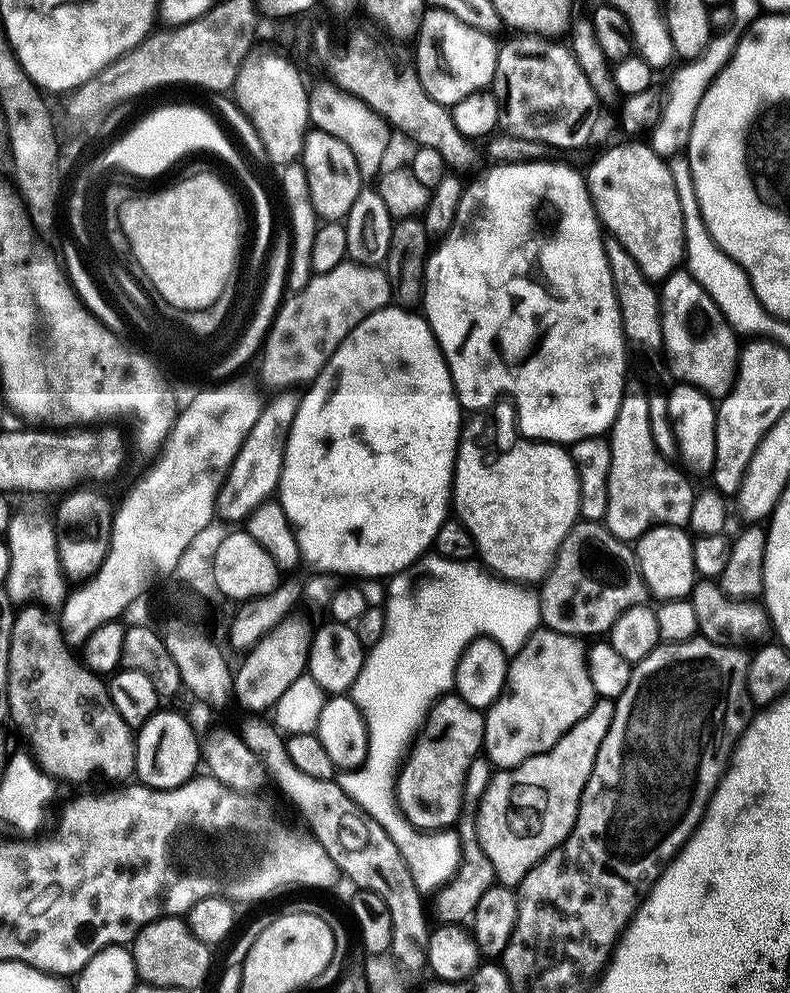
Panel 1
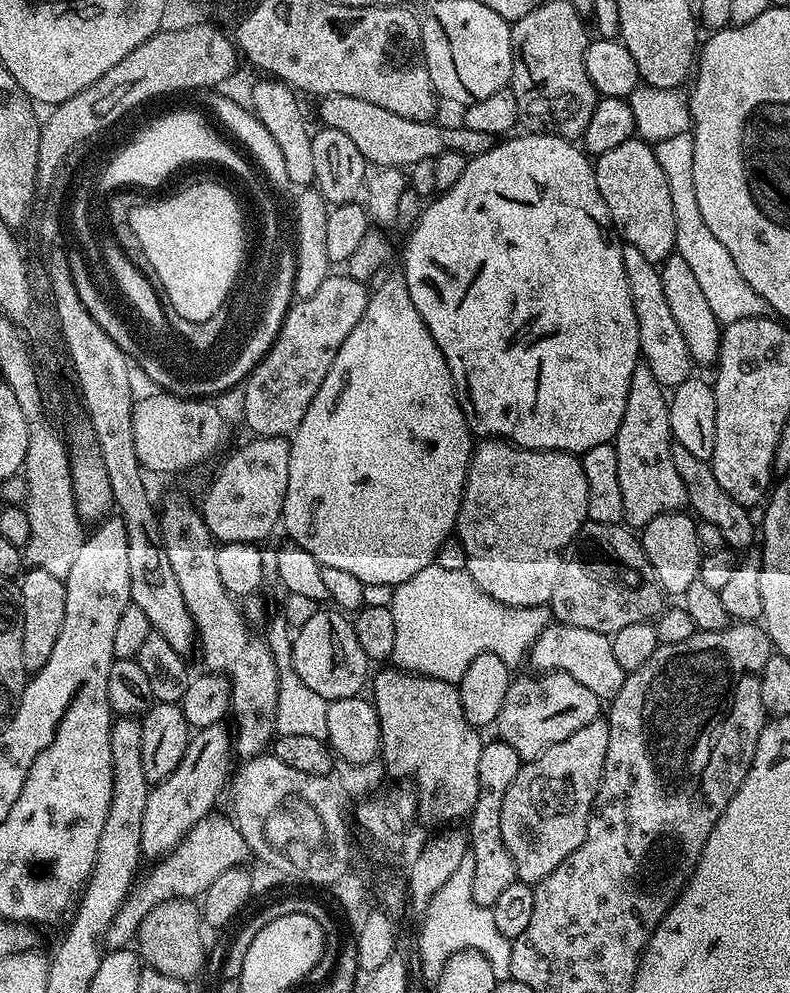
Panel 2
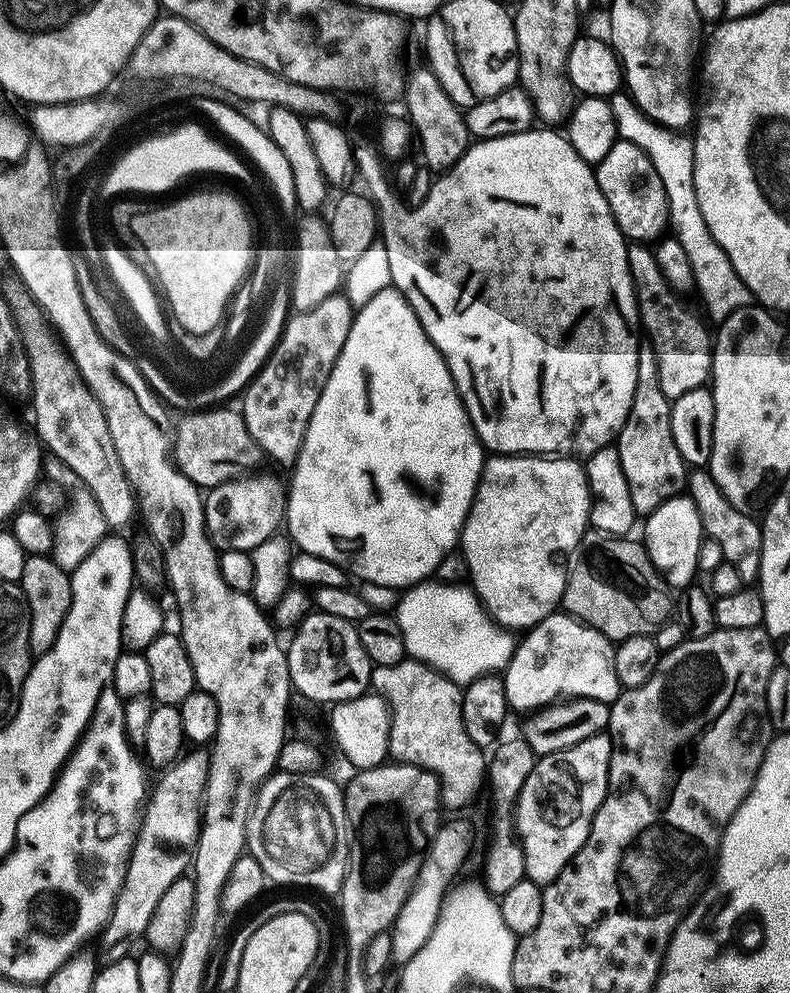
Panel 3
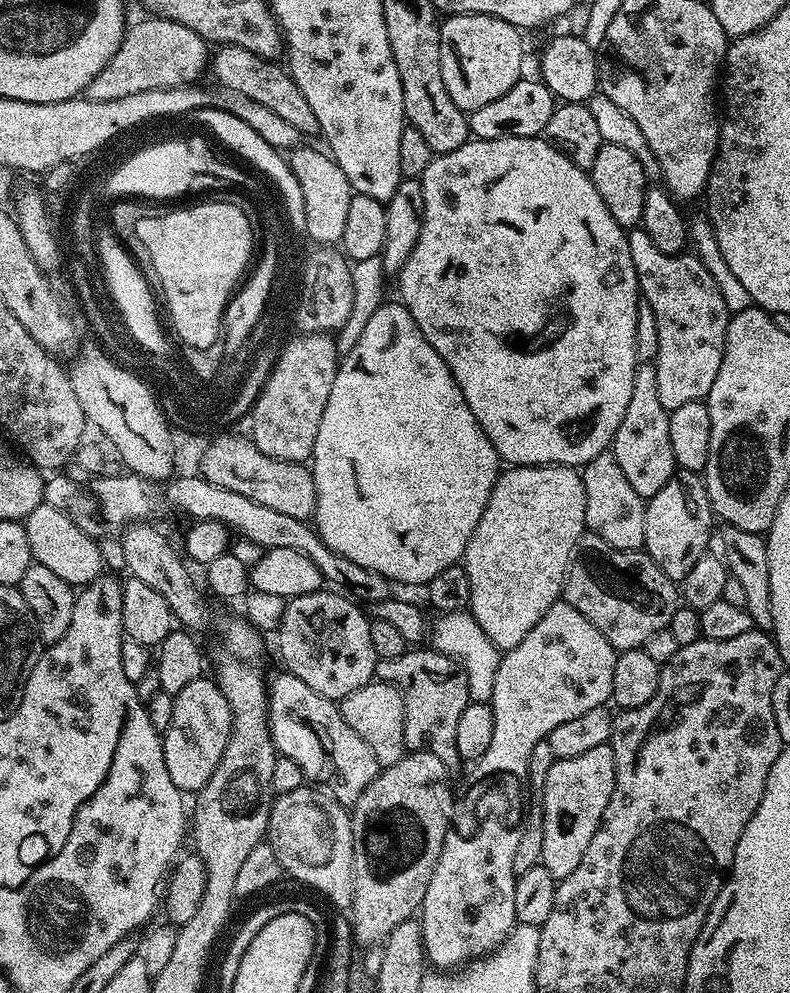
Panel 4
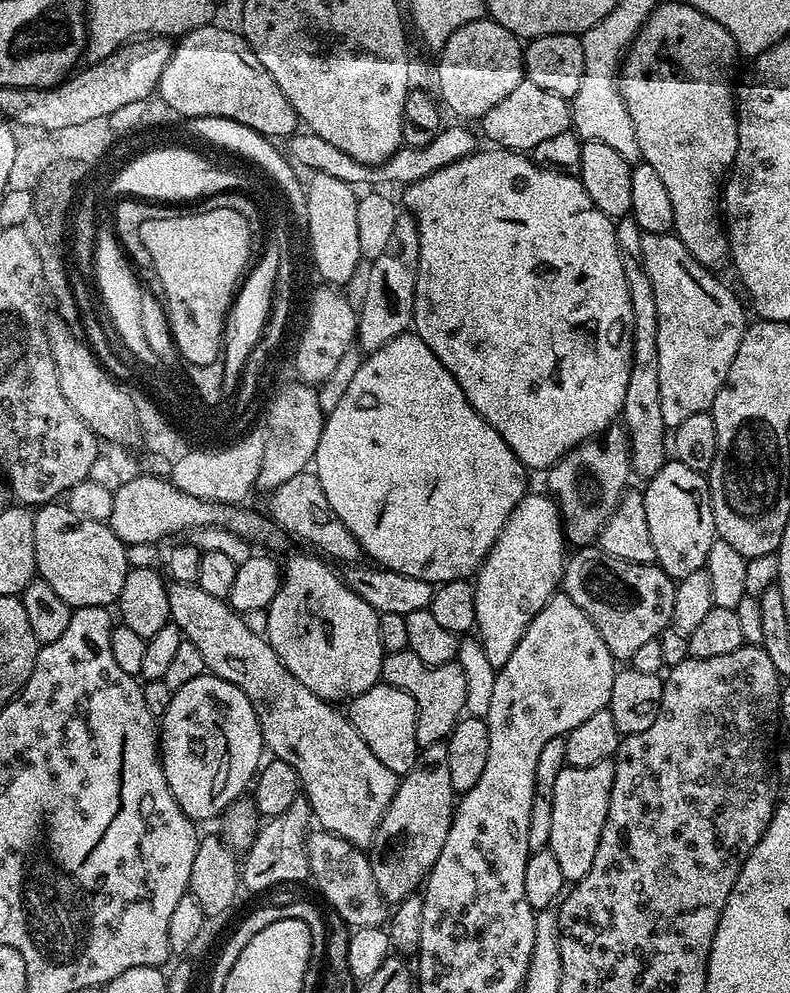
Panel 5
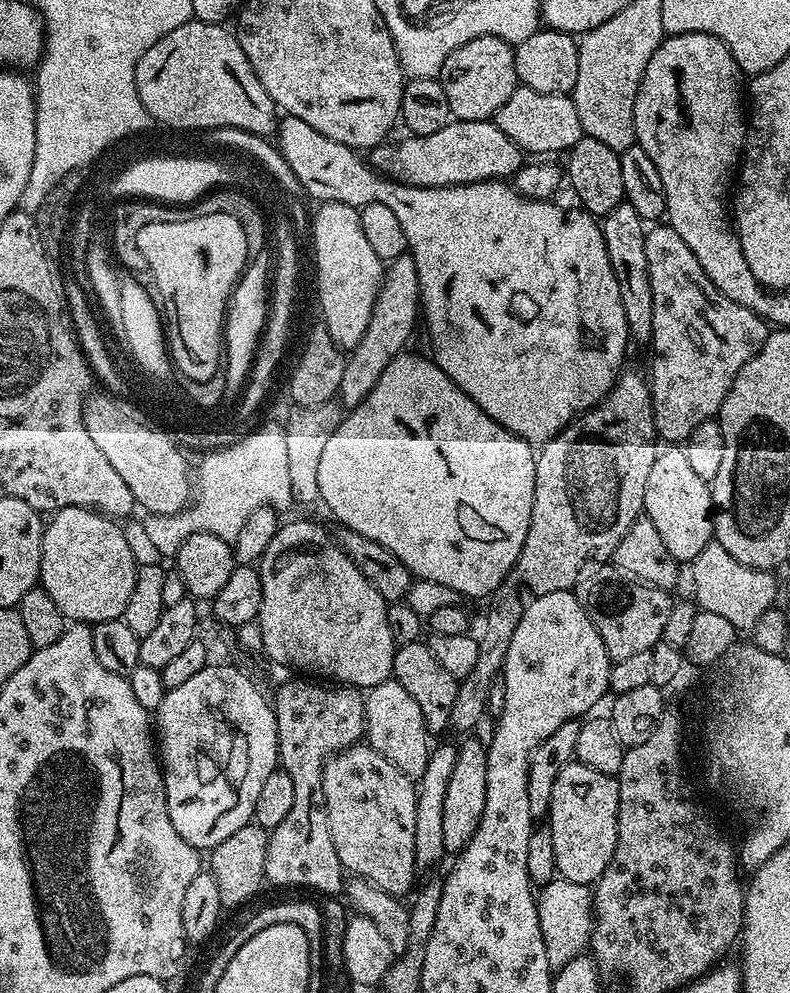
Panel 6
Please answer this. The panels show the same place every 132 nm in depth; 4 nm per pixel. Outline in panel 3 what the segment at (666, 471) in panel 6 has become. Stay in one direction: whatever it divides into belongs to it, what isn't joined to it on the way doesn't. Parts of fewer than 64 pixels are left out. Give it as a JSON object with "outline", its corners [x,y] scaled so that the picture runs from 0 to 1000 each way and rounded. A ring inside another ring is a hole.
{"outline":[[[868,497],[849,499],[843,506],[838,506],[838,510],[833,510],[833,514],[819,517],[816,524],[820,525],[815,528],[813,547],[815,553],[820,555],[820,561],[825,563],[825,569],[835,575],[835,580],[846,587],[847,593],[865,594],[872,591],[880,585],[876,583],[882,583],[884,554],[886,547],[894,543],[878,506]]]}

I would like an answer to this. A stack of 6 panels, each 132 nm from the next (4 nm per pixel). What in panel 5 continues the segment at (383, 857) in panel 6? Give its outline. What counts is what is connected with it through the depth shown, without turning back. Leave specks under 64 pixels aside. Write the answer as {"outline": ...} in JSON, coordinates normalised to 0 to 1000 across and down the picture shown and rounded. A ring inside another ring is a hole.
{"outline":[[[235,586],[214,587],[213,601],[216,627],[225,630],[235,645],[251,651],[259,674],[267,680],[301,691],[301,695],[306,695],[306,699],[316,703],[322,719],[327,723],[327,731],[332,735],[335,754],[348,764],[367,767],[367,771],[372,771],[384,801],[395,813],[399,829],[409,837],[433,843],[449,854],[465,855],[499,804],[504,782],[489,775],[489,771],[484,771],[478,763],[473,763],[473,758],[468,751],[463,751],[463,747],[453,744],[446,726],[439,720],[432,714],[430,717],[425,714],[429,712],[387,695],[387,691],[382,691],[382,687],[377,687],[377,683],[372,683],[372,679],[362,675],[352,659],[339,650],[338,644],[319,637],[311,630],[308,619],[291,611],[287,604],[271,602],[271,598],[261,598],[261,594]]]}

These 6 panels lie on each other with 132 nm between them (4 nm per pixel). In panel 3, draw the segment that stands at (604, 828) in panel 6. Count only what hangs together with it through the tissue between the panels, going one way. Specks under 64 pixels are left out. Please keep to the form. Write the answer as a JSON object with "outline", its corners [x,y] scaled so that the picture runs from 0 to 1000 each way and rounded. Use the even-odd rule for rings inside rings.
{"outline":[[[768,736],[737,743],[716,755],[680,764],[666,792],[653,805],[653,841],[663,853],[665,883],[685,892],[699,890],[714,873],[737,856],[757,812],[770,799],[775,742]]]}

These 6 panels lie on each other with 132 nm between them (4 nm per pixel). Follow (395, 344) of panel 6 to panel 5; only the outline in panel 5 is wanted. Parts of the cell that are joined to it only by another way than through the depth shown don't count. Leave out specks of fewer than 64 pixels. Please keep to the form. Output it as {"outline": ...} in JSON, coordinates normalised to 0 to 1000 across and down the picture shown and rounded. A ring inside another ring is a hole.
{"outline":[[[503,212],[492,247],[465,269],[466,283],[461,286],[461,299],[453,302],[451,320],[451,346],[461,356],[489,348],[489,344],[513,337],[523,329],[524,296],[532,275],[532,237],[520,213]]]}

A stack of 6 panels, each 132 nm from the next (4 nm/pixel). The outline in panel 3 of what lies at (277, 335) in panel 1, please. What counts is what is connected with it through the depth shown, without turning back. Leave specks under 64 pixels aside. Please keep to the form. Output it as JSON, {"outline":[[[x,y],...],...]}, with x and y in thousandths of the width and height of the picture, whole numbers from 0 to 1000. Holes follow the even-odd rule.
{"outline":[[[435,296],[422,298],[392,314],[366,317],[349,350],[309,391],[306,416],[310,427],[339,463],[349,467],[365,463],[373,468],[397,409],[403,409],[418,373],[423,373],[433,348],[438,348],[447,317],[448,311]]]}

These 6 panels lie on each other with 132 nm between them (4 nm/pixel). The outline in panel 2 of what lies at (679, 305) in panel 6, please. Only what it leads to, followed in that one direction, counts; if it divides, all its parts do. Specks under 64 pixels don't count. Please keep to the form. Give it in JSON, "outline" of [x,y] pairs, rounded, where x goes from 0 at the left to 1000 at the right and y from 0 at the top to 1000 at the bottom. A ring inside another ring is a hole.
{"outline":[[[790,246],[787,252],[787,268],[792,272],[792,284],[803,308],[803,320],[808,324],[813,365],[823,369],[823,377],[828,377],[837,391],[853,392],[877,378],[878,368],[875,356],[868,352],[868,340],[863,340],[858,324],[853,324],[853,316],[848,316],[848,308],[838,292],[835,271],[796,246]]]}

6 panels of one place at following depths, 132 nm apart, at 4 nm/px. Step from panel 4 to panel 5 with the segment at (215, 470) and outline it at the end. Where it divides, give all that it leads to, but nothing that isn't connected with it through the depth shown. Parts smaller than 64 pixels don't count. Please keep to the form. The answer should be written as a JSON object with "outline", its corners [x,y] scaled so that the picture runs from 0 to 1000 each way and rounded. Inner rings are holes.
{"outline":[[[399,474],[373,477],[372,481],[347,492],[338,504],[338,519],[368,543],[371,540],[372,543],[391,548],[395,551],[391,553],[430,570],[444,570],[457,563],[456,547],[448,538],[443,538],[443,534],[438,534],[433,522],[423,518],[423,510],[418,510],[413,493],[408,493],[408,485],[400,480]]]}

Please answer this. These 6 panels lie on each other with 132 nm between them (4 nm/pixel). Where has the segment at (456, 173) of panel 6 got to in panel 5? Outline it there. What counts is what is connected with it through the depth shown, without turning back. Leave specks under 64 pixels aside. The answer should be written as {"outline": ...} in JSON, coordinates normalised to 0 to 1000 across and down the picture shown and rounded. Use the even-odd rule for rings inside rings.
{"outline":[[[577,123],[573,129],[558,128],[554,139],[549,139],[549,143],[529,149],[503,148],[501,152],[495,154],[485,163],[449,161],[443,155],[428,151],[428,147],[413,143],[413,139],[403,139],[403,135],[389,131],[376,132],[363,142],[363,145],[366,145],[365,149],[362,148],[362,153],[370,165],[378,167],[381,170],[391,169],[391,174],[395,175],[401,173],[418,175],[418,179],[428,179],[432,183],[447,187],[457,187],[456,185],[466,185],[461,187],[486,187],[486,184],[515,187],[539,179],[544,175],[549,175],[549,171],[559,171],[559,167],[570,167],[604,152],[604,134],[601,132],[597,134],[595,130],[586,129],[586,127],[592,128],[582,123]]]}

